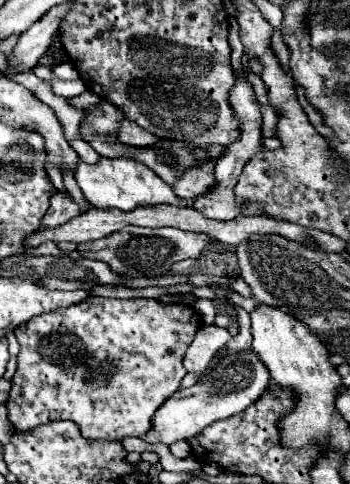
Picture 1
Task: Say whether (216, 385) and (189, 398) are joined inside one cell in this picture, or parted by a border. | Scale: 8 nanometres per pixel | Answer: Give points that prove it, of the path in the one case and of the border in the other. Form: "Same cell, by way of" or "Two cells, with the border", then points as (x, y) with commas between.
Same cell, by way of (193, 401)

